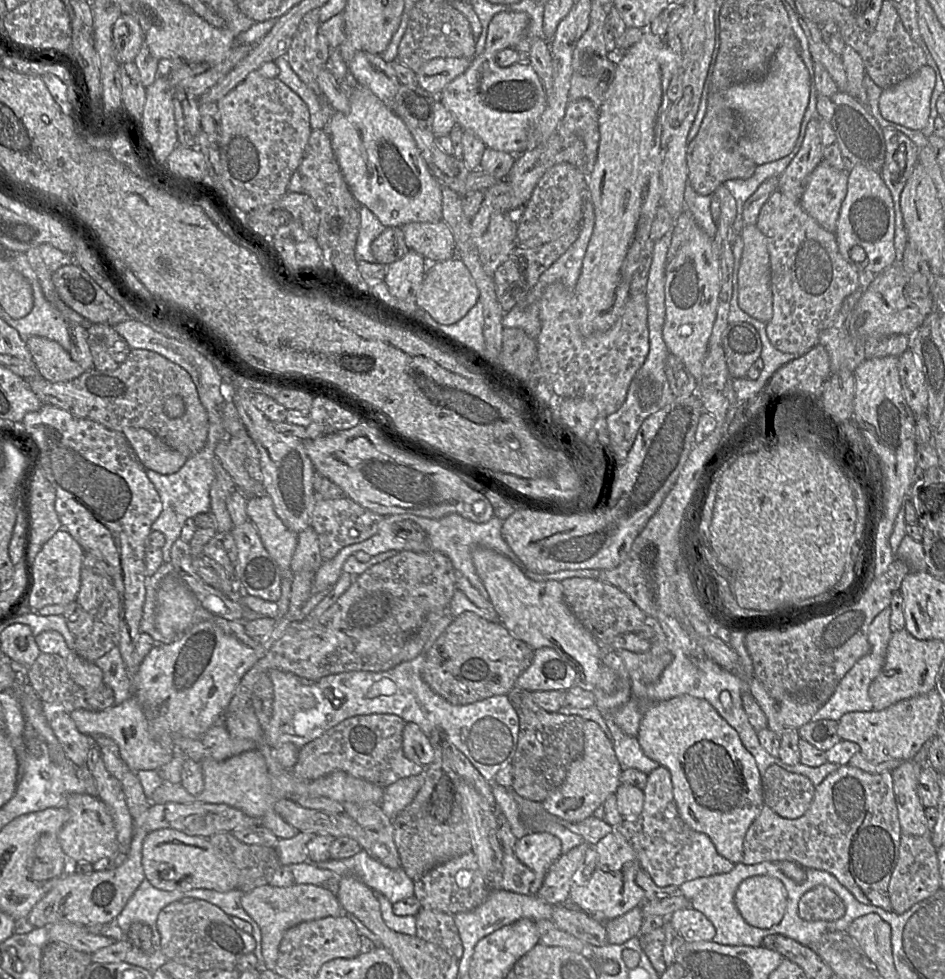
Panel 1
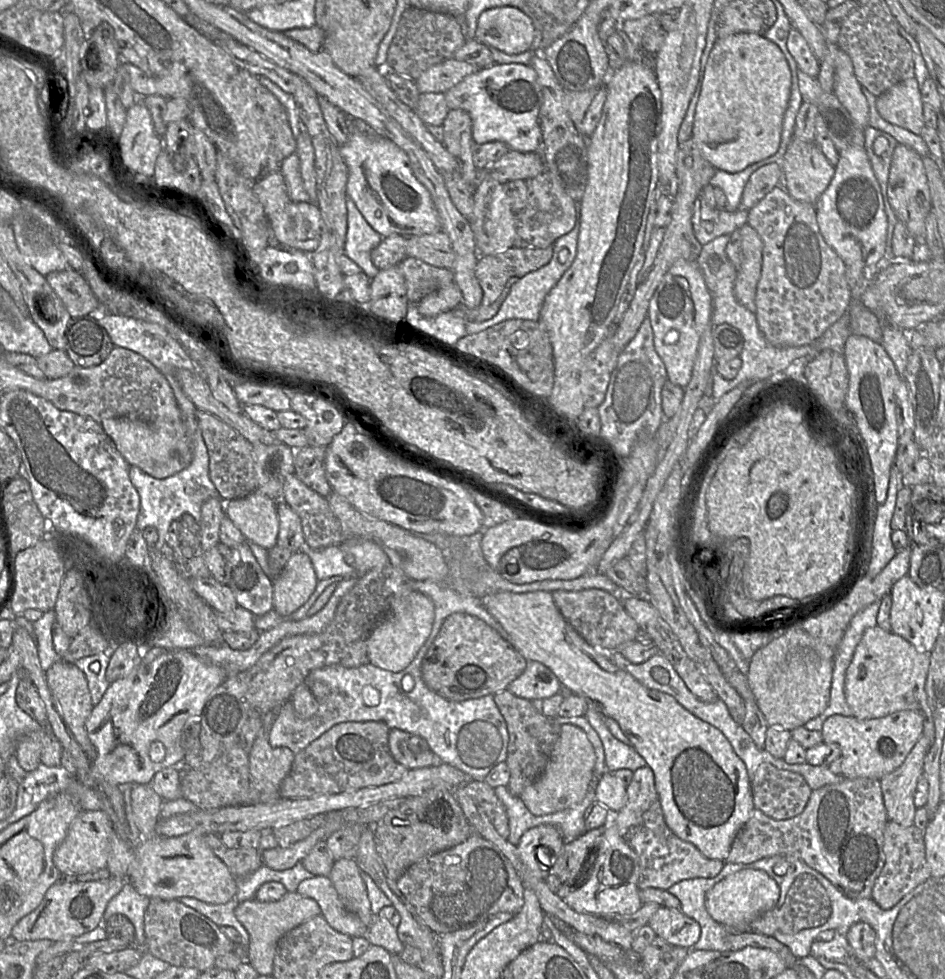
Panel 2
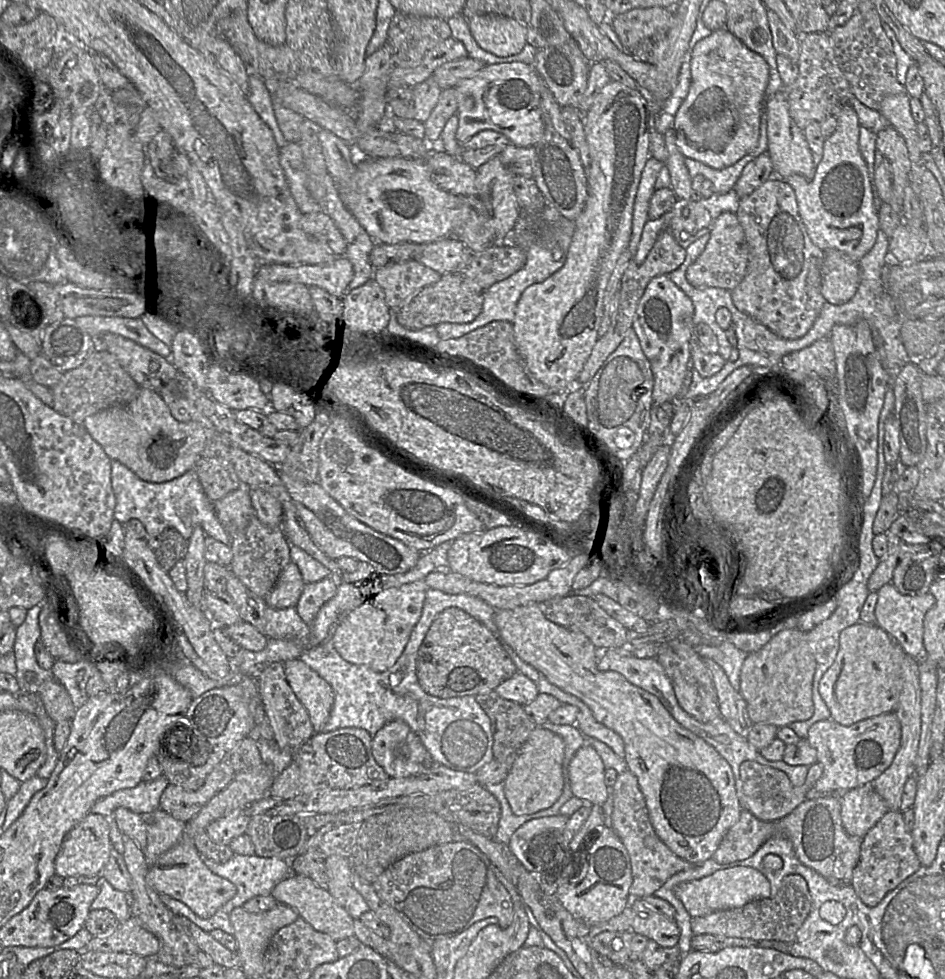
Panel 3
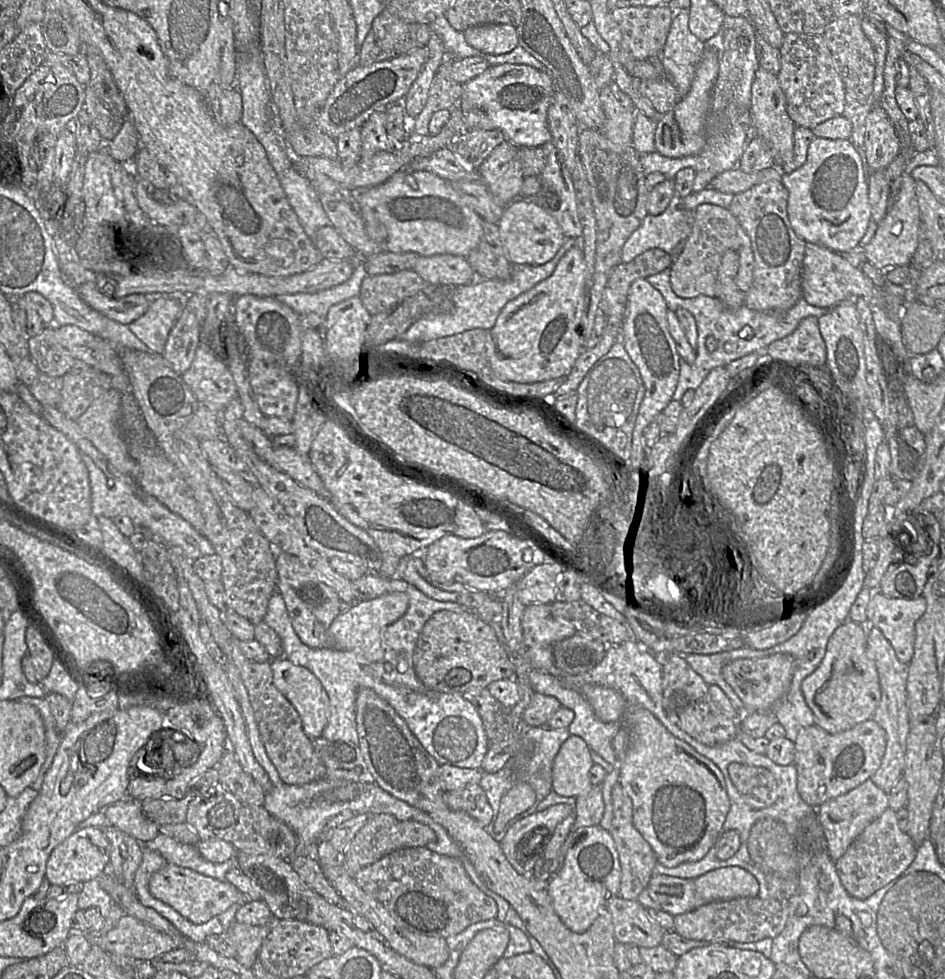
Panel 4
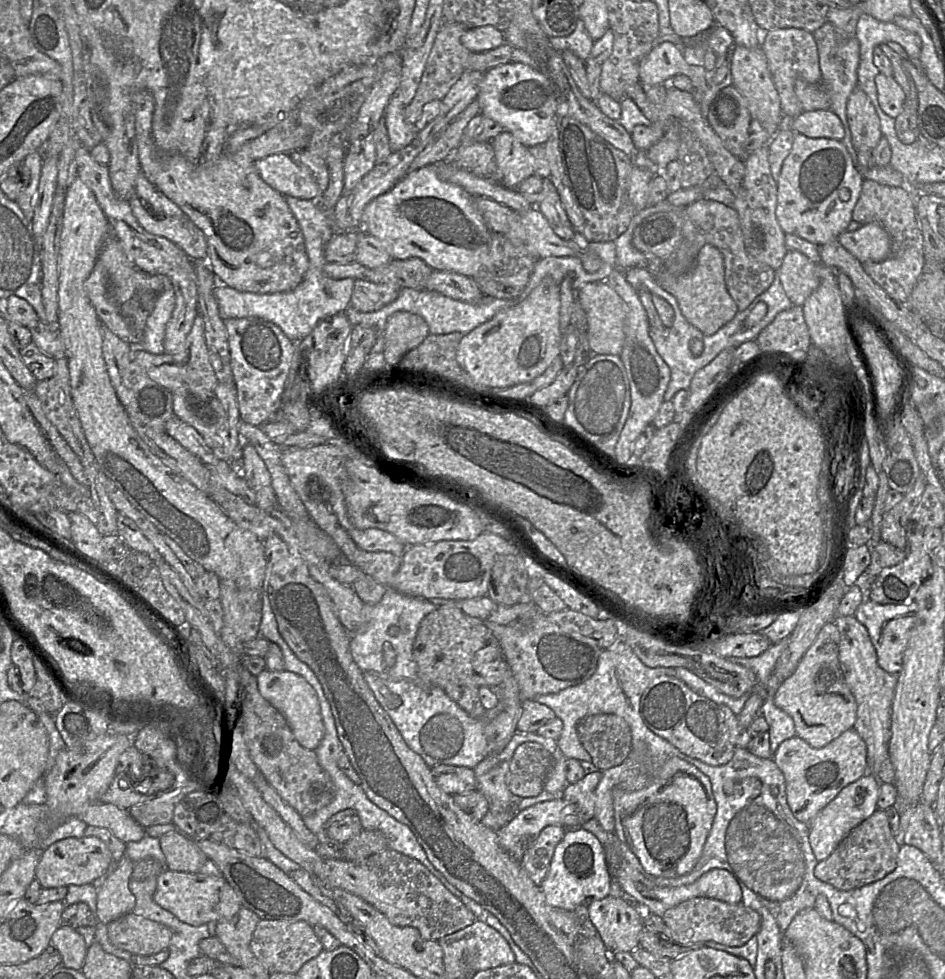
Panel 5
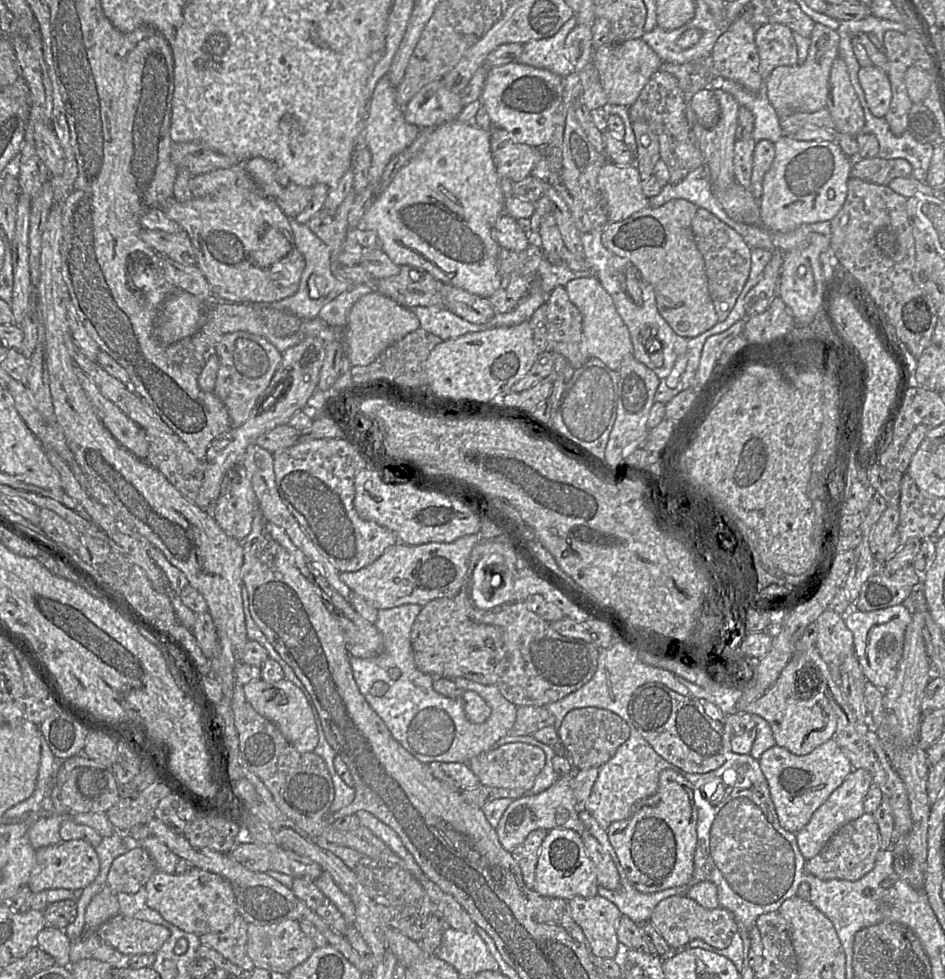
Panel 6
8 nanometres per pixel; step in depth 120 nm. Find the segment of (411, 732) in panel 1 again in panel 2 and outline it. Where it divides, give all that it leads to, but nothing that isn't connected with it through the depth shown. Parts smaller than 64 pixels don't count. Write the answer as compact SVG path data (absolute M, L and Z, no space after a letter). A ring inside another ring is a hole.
M390 729L388 745L395 761L408 770L440 764L439 757L432 752L426 741L418 735L401 729Z

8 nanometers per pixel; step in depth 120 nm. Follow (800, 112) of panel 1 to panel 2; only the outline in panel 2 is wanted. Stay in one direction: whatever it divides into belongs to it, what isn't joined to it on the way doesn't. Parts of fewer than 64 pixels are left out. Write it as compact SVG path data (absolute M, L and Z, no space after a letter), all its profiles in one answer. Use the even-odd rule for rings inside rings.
M756 33L717 38L705 65L692 141L717 170L737 173L774 155L781 143L792 73L774 42Z

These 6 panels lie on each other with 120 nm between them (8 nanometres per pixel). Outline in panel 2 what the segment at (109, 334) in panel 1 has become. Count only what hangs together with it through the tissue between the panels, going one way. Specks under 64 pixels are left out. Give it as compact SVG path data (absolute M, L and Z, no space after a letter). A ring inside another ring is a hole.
M93 317L72 318L66 330L66 354L77 367L102 363L114 345L105 328Z

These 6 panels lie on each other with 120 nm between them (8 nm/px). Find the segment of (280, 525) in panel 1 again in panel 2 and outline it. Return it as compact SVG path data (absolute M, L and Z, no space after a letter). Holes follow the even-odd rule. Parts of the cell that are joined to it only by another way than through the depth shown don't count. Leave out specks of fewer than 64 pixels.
M258 488L243 498L226 501L224 509L225 515L247 541L267 550L277 544L279 520L276 503Z

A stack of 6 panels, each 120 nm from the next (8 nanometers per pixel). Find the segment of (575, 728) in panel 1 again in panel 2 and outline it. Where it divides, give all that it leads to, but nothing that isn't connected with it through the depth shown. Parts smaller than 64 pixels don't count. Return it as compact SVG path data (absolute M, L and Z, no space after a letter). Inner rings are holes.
M509 690L493 695L494 701L505 719L509 734L505 763L510 772L507 785L510 793L519 797L522 791L543 773L551 752L560 737L561 724L554 718L542 715L532 701L515 696Z

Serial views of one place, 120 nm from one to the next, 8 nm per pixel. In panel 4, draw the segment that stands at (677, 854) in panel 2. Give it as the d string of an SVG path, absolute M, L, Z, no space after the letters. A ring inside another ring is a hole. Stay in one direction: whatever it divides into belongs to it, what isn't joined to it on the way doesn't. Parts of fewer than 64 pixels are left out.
M619 783L612 789L612 804L613 819L610 834L614 840L621 866L621 883L618 896L627 900L637 900L649 884L653 874L656 873L656 866L659 863L649 843L634 827L632 801Z

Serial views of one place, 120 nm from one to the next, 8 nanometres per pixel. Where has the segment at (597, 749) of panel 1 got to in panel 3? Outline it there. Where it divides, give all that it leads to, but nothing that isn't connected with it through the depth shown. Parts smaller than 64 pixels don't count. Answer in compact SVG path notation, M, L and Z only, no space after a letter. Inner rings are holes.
M537 727L519 749L504 780L505 796L515 815L529 815L553 806L565 784L565 743L558 734Z

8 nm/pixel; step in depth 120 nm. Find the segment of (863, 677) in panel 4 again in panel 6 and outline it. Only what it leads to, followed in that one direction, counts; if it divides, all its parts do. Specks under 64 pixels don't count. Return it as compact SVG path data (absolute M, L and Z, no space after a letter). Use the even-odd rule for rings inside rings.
M816 622L809 624L804 633L804 638L795 644L793 656L774 685L744 711L765 719L771 727L775 745L798 756L807 755L832 739L839 719L839 705L831 697L827 684L830 671L816 648Z

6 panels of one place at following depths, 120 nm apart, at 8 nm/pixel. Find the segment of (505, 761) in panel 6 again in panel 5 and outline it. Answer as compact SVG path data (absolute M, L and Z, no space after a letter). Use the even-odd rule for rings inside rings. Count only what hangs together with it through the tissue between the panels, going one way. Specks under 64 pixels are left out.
M535 742L522 743L510 760L506 785L516 796L535 797L544 790L552 765L553 755L542 745Z

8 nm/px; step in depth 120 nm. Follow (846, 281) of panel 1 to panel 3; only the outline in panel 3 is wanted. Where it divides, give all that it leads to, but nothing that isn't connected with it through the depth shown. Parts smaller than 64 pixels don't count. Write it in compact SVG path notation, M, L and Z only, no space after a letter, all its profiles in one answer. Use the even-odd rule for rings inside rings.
M768 180L748 196L741 197L735 214L749 246L749 262L742 282L731 291L735 306L785 339L799 339L812 328L826 303L821 293L824 251L813 243L800 216L793 188L783 180Z

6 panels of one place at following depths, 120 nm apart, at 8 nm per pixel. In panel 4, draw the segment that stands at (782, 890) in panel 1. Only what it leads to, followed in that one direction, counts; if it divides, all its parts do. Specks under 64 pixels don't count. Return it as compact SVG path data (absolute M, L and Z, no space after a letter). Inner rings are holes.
M728 866L714 869L699 877L690 879L655 873L644 890L648 892L648 895L650 895L655 903L655 909L676 916L693 911L700 906L714 901L757 897L759 893L759 882L749 871L739 866Z

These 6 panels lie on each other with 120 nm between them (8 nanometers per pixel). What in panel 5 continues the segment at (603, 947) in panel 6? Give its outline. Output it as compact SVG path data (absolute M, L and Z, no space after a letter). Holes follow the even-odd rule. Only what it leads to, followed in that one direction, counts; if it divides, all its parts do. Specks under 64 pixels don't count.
M607 896L587 904L589 919L610 953L632 952L639 947L639 934L644 929L641 913L622 898Z

